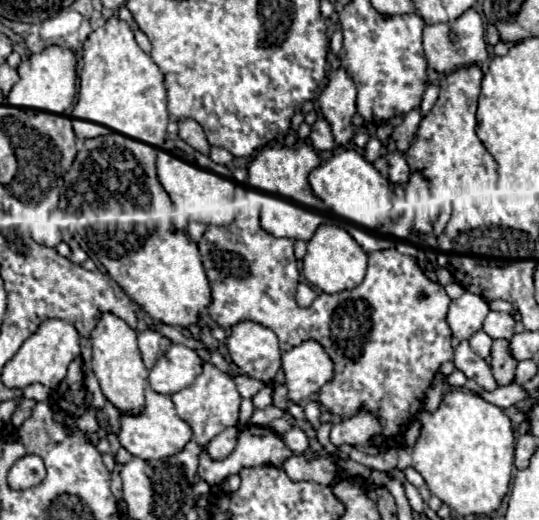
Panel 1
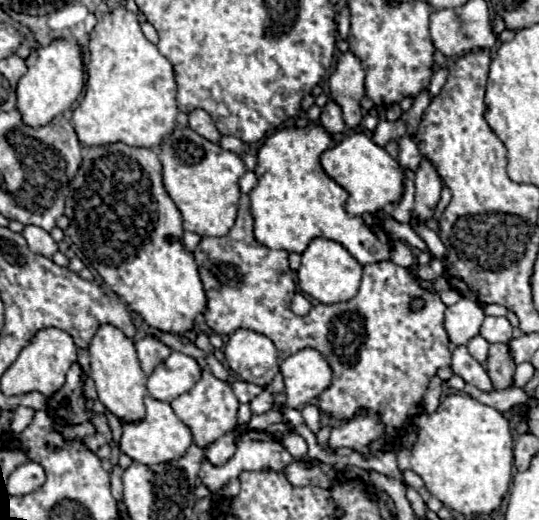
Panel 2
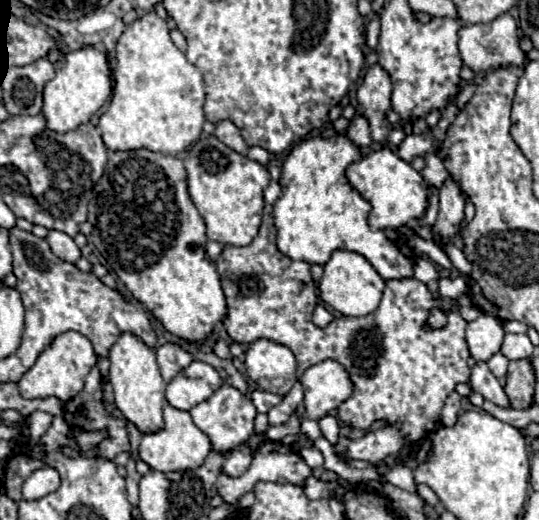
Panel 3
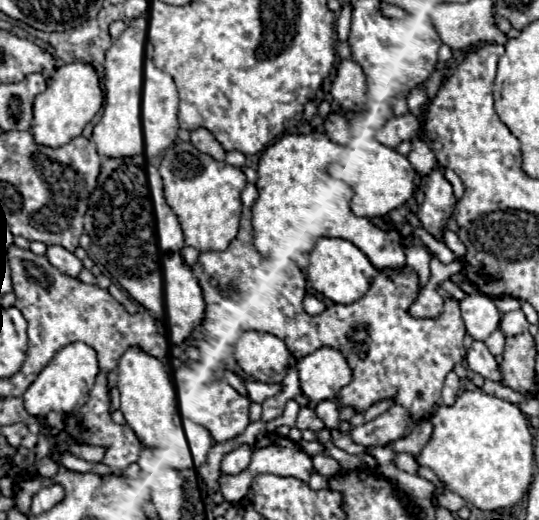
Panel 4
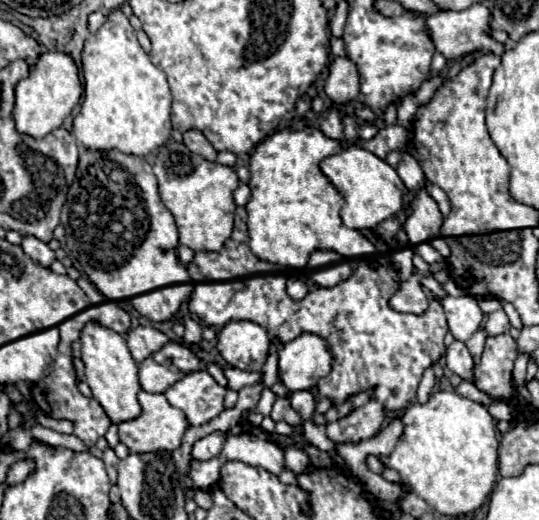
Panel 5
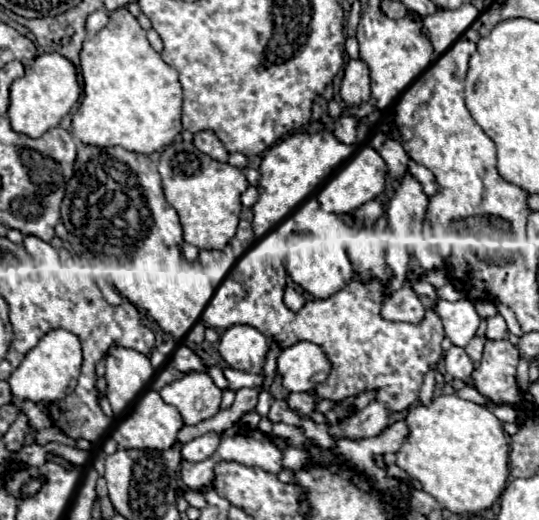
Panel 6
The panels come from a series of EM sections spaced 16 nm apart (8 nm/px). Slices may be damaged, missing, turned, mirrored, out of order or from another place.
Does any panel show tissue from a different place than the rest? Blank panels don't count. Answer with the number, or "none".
none

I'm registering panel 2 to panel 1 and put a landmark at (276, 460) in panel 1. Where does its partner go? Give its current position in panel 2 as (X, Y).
(276, 464)

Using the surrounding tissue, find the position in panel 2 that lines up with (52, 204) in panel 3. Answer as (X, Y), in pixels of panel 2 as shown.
(28, 200)

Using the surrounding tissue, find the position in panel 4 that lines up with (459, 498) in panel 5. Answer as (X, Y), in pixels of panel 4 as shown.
(497, 493)

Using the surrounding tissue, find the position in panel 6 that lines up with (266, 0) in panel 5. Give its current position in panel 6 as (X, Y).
(288, 0)

